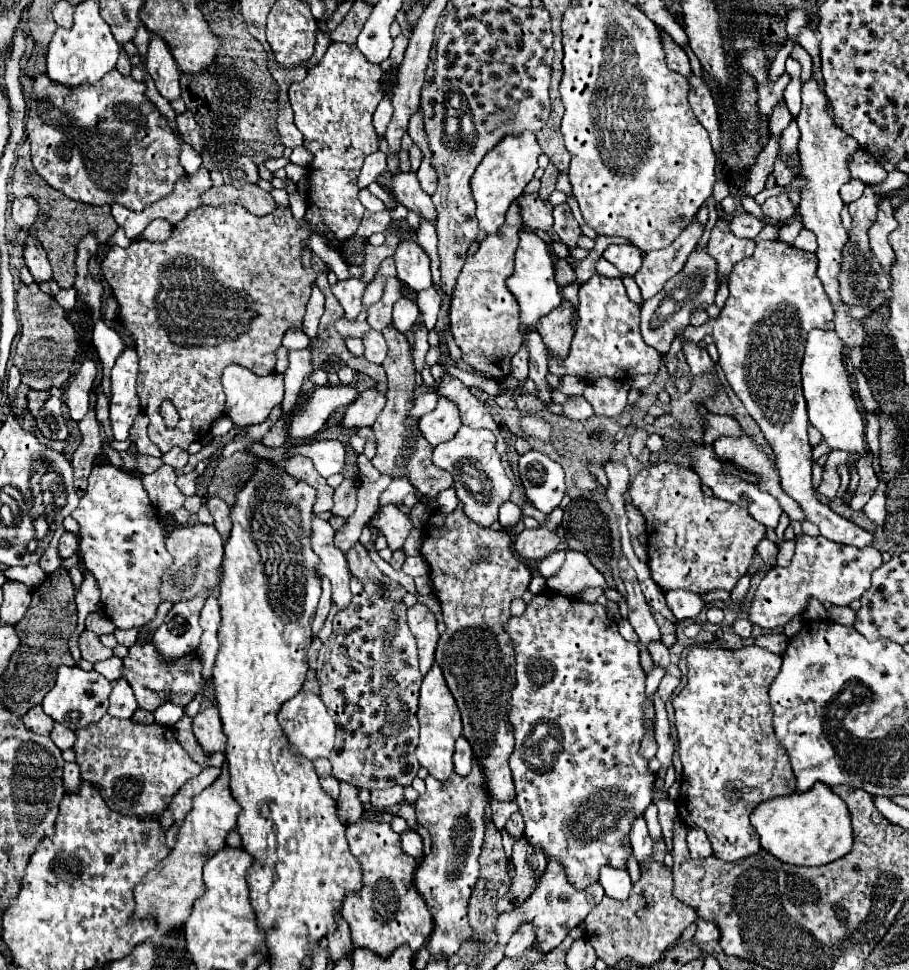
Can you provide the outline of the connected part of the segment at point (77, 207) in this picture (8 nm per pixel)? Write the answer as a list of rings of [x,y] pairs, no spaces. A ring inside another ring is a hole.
[[[15,164],[15,176],[13,176],[13,194],[15,196],[33,196],[39,204],[41,204],[41,212],[39,212],[39,216],[37,216],[37,222],[31,226],[31,234],[33,236],[37,236],[39,240],[41,240],[41,244],[43,244],[43,248],[47,250],[47,256],[49,256],[49,262],[51,262],[51,266],[53,266],[53,274],[55,274],[55,280],[59,282],[59,286],[61,288],[71,288],[73,284],[75,284],[75,278],[77,278],[77,270],[75,270],[75,258],[77,258],[77,246],[79,246],[79,242],[87,236],[87,234],[95,234],[95,238],[101,242],[101,244],[105,244],[115,232],[117,232],[117,222],[111,218],[111,208],[109,206],[89,206],[89,204],[83,204],[83,202],[75,202],[75,200],[71,200],[71,198],[67,198],[63,192],[59,192],[59,190],[53,190],[47,182],[43,184],[43,178],[41,176],[27,176],[25,172],[21,172],[19,168],[23,168],[23,166],[17,166]]]

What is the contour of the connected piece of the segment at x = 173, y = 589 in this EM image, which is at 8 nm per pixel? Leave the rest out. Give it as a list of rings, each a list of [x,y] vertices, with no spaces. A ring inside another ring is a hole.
[[[195,524],[195,526],[175,526],[171,530],[171,534],[167,536],[167,550],[173,556],[173,564],[169,566],[169,570],[165,572],[165,576],[161,578],[161,600],[163,602],[183,602],[187,598],[195,598],[195,594],[203,594],[203,590],[207,590],[207,596],[211,596],[217,590],[217,572],[223,560],[223,540],[217,532],[215,526],[207,526],[207,524]]]

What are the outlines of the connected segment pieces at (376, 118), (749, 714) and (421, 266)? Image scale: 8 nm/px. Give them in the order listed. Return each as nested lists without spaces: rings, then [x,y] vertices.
[[[384,96],[373,114],[373,126],[379,137],[385,135],[392,118],[393,106],[388,96]]]
[[[695,646],[687,656],[687,682],[671,700],[679,736],[679,758],[683,762],[683,782],[677,798],[679,818],[685,826],[703,828],[711,840],[713,854],[725,862],[735,862],[761,850],[759,834],[749,822],[751,810],[763,800],[795,792],[795,776],[789,758],[773,734],[773,712],[767,696],[779,670],[781,656],[759,646],[745,646],[739,650]]]
[[[415,240],[399,242],[399,246],[395,248],[395,266],[397,266],[397,278],[401,278],[415,292],[433,286],[429,256]]]

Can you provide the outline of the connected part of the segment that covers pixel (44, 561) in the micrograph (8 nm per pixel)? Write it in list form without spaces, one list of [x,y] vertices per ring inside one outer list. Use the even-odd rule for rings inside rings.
[[[63,526],[55,530],[53,534],[53,538],[51,538],[51,544],[49,544],[49,548],[45,550],[45,554],[41,556],[41,560],[39,560],[39,564],[41,564],[41,568],[47,572],[47,574],[51,574],[51,572],[55,572],[59,566],[61,566],[61,558],[59,558],[59,554],[57,554],[57,542],[59,542],[59,538],[61,538],[65,529]]]

